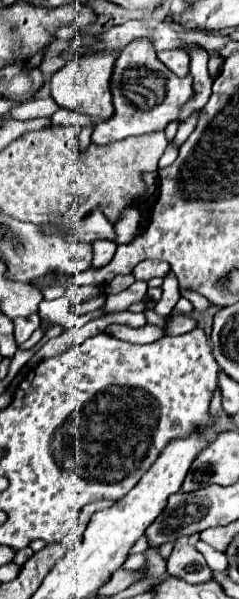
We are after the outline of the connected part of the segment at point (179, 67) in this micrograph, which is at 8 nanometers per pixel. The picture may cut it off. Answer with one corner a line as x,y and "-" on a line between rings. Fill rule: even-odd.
172,49
172,51
158,51
158,59
178,77
186,77
190,71
190,55
184,49

